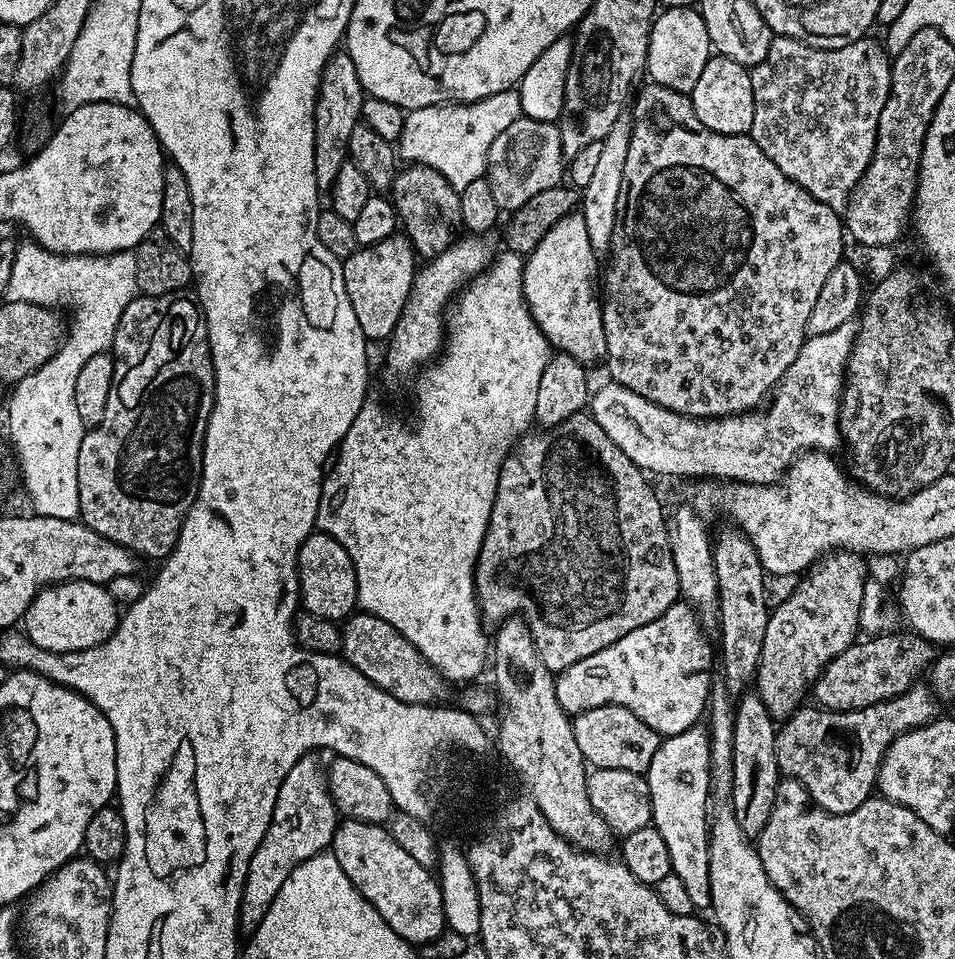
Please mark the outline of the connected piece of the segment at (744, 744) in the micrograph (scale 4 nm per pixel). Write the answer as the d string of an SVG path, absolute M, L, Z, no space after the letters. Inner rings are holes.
M749 690L735 701L734 754L732 755L732 805L734 818L749 838L759 837L774 808L774 798L782 779L776 753L777 721L766 710L762 698Z

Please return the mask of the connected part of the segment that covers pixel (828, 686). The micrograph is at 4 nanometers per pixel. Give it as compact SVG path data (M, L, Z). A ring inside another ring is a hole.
M913 632L898 634L878 634L868 640L858 640L852 644L842 654L834 658L822 670L822 674L816 679L814 685L815 703L819 707L830 712L853 712L855 709L864 709L866 706L876 705L878 702L888 701L890 698L901 696L906 690L913 687L921 676L931 667L931 664L938 656L937 647L928 640L917 636Z

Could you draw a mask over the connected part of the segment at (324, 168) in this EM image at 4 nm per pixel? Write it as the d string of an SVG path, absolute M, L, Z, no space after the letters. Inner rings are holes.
M338 50L326 62L320 75L320 89L314 110L314 178L322 190L331 190L338 170L348 158L348 143L354 126L361 123L366 93L358 78L358 70L346 50Z

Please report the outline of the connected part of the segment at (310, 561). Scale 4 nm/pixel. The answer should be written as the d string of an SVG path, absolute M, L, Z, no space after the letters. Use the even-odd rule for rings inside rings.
M313 531L300 547L296 573L300 579L300 599L303 611L318 618L343 622L353 615L356 603L356 571L350 562L350 554L324 532Z

